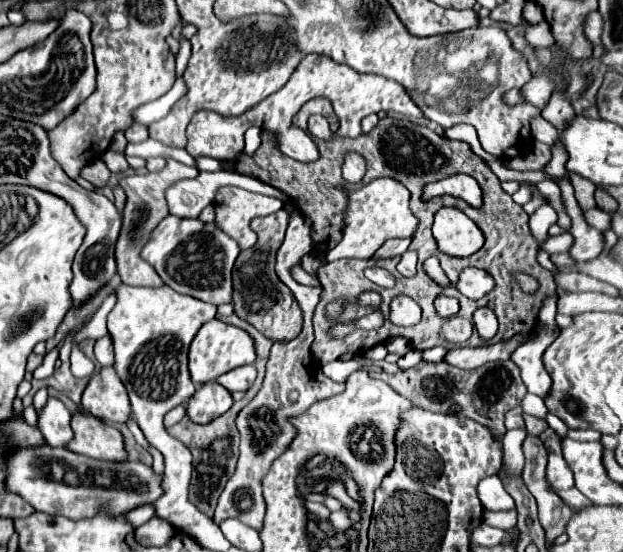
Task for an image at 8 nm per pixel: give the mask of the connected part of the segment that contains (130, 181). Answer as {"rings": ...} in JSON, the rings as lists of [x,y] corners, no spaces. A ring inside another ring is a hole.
{"rings":[[[167,160],[167,166],[161,172],[149,172],[143,176],[127,176],[119,184],[123,186],[127,194],[127,204],[123,210],[123,228],[117,240],[115,248],[115,258],[117,258],[117,274],[123,284],[131,286],[163,286],[159,276],[153,272],[153,268],[141,258],[139,248],[143,248],[143,240],[151,234],[151,228],[155,228],[155,222],[163,220],[167,216],[167,204],[165,204],[165,190],[175,184],[177,180],[196,178],[197,168],[185,166],[175,160]]]}

